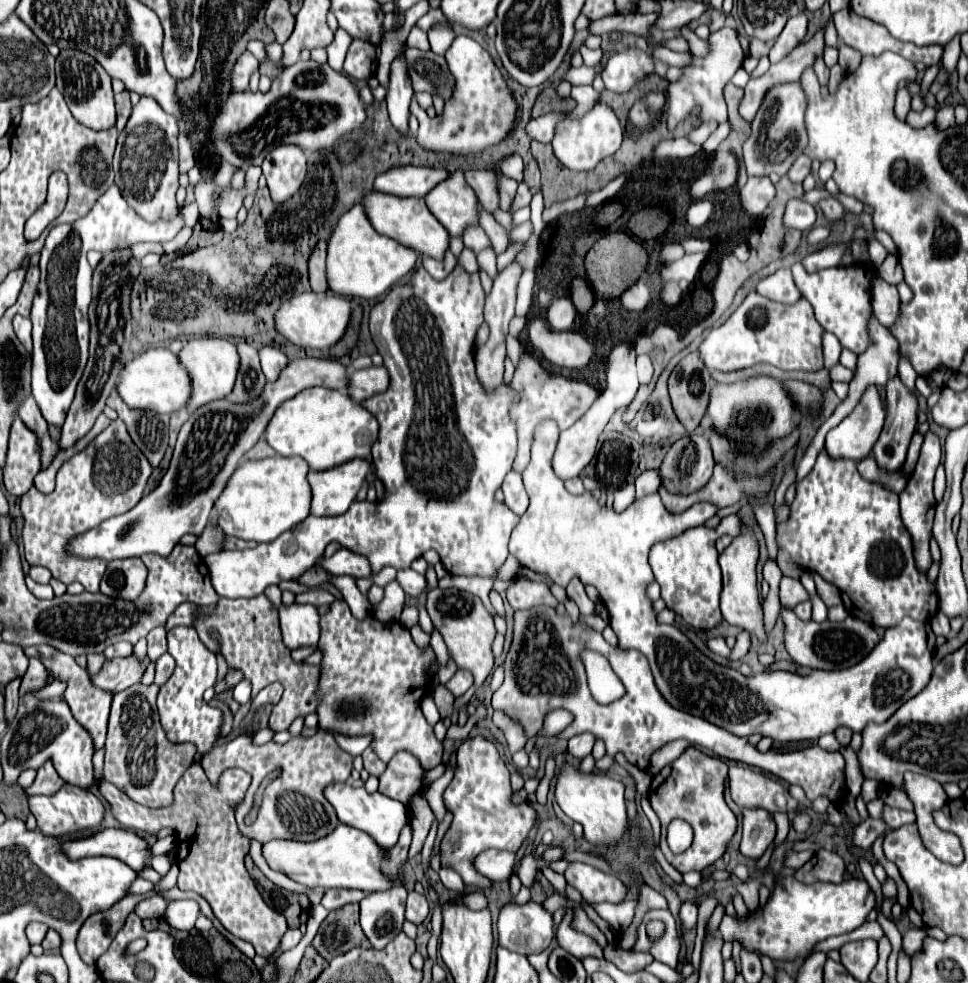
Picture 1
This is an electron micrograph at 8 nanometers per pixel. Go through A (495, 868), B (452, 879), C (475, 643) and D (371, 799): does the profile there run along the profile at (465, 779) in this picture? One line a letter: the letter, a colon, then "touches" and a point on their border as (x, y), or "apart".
A: touches (483, 851)
B: touches (458, 873)
C: apart
D: apart

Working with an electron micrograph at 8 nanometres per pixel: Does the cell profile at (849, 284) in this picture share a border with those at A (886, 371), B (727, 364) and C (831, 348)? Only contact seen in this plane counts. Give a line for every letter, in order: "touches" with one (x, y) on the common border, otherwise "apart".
A: touches (867, 334)
B: touches (813, 312)
C: touches (835, 336)

